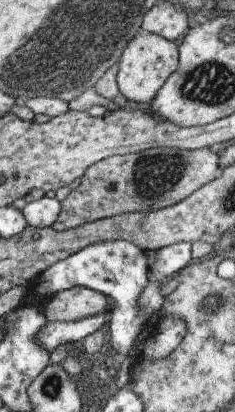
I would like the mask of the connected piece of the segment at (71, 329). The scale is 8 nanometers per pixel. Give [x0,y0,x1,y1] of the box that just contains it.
[38,310,109,352]

